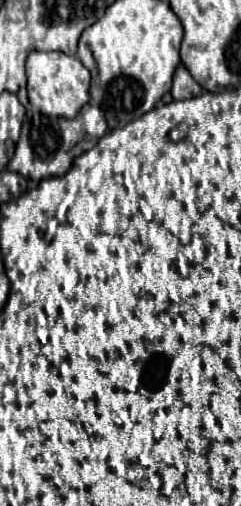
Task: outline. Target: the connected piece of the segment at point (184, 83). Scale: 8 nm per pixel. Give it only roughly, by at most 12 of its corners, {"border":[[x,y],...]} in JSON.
{"border":[[185,66],[173,76],[173,98],[199,96],[203,88]]}

